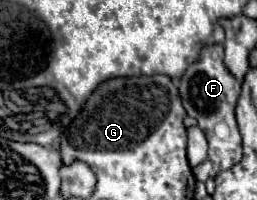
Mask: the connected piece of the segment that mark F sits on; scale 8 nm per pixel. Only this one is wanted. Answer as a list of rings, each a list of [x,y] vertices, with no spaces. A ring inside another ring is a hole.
[[[213,43],[205,45],[199,51],[199,59],[187,67],[179,79],[179,93],[187,115],[197,119],[197,125],[207,135],[209,155],[207,159],[193,169],[197,181],[207,181],[217,177],[221,171],[237,165],[241,161],[241,135],[235,121],[235,105],[241,93],[239,81],[223,65],[223,45]]]

